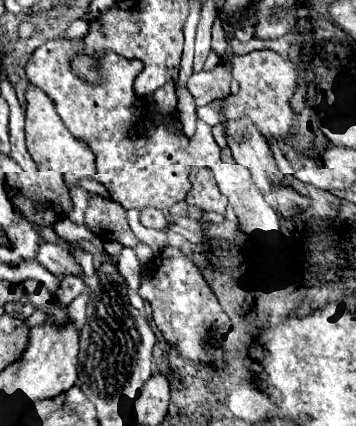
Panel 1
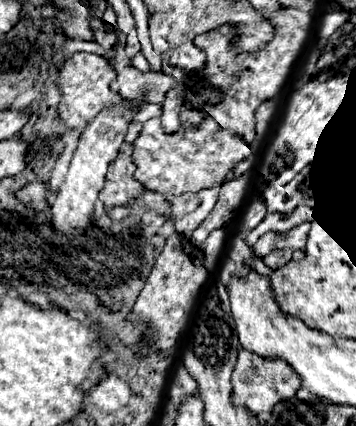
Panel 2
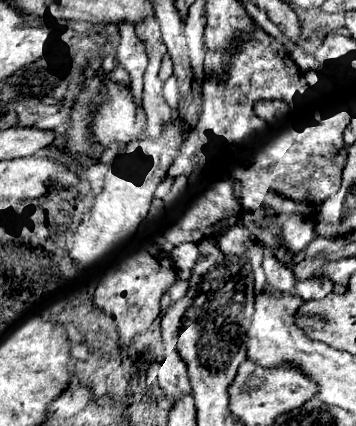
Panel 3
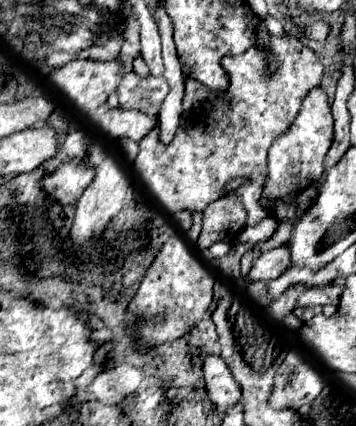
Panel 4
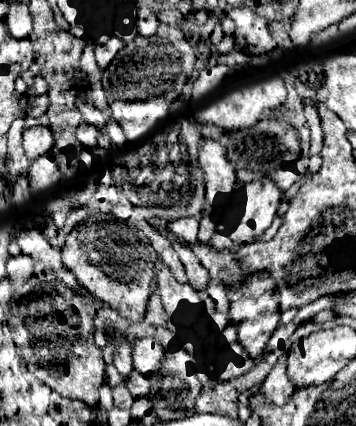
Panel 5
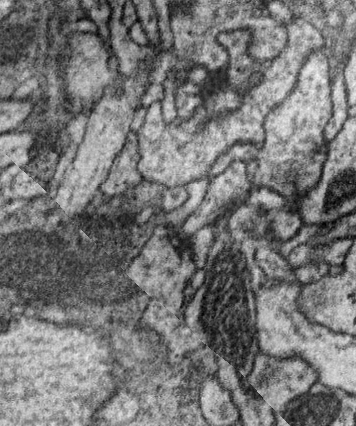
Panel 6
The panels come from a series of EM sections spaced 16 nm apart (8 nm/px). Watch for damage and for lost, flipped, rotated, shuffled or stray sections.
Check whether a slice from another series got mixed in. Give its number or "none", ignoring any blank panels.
5

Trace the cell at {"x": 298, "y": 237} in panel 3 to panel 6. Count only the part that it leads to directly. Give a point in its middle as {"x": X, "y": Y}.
{"x": 287, "y": 223}

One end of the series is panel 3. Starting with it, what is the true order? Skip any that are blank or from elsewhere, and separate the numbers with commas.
3, 6, 2, 1, 4

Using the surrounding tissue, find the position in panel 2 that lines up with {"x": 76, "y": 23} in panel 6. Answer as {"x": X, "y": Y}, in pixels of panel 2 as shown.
{"x": 83, "y": 44}

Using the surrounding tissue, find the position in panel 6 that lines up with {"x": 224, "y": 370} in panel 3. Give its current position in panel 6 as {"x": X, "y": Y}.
{"x": 241, "y": 364}

